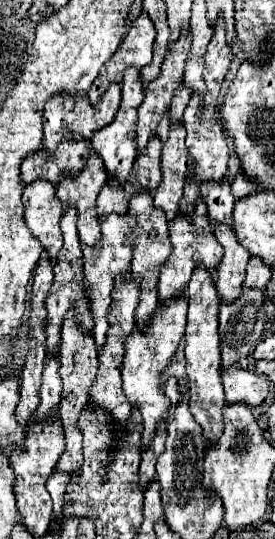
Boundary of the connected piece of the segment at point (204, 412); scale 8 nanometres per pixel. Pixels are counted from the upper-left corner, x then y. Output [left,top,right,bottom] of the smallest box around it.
[187,265,225,441]

